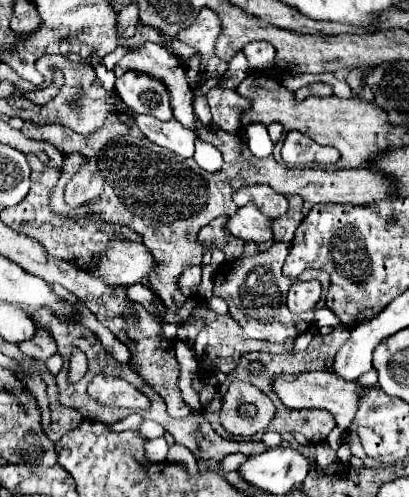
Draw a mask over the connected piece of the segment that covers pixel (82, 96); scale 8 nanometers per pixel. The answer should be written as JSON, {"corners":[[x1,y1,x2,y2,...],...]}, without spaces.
{"corners":[[44,55,35,64,36,69,41,71,45,78,45,82,42,84,43,88,52,83,53,76,48,74,50,68,56,65,64,72,65,84,57,94,56,99,52,103,44,105,42,113,34,115,34,123,38,123,38,125,50,123,50,121,52,123,62,123,64,127,83,135,89,135,100,129,105,123,107,113,112,111,110,100,113,100,113,97,110,97,104,91,92,65,88,65,88,63,78,65,78,63,72,62,62,55]]}

